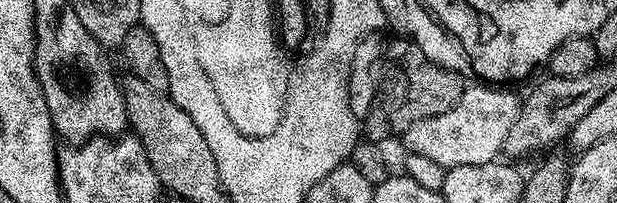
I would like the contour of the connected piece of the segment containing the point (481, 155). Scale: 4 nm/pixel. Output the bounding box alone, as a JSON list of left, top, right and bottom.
[403,84,519,168]

